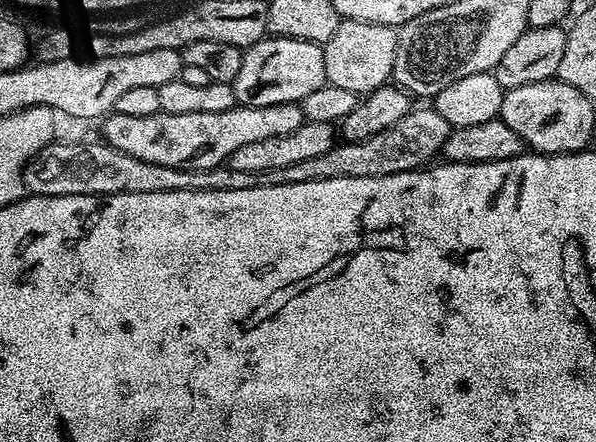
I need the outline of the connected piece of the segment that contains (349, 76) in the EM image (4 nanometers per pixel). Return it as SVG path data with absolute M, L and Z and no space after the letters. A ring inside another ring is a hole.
M342 19L339 29L335 29L335 33L331 33L331 37L323 44L326 83L347 89L359 97L386 86L393 77L397 33L396 27L358 19Z

